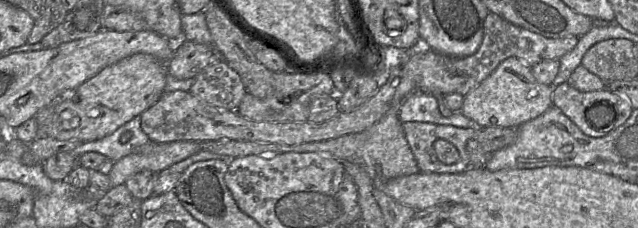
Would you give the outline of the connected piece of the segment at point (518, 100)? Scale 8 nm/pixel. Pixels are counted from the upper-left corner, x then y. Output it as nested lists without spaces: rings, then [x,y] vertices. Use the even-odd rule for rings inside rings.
[[[515,57],[503,60],[475,89],[464,96],[460,112],[478,127],[516,129],[552,105],[553,86],[539,83],[530,66]]]

